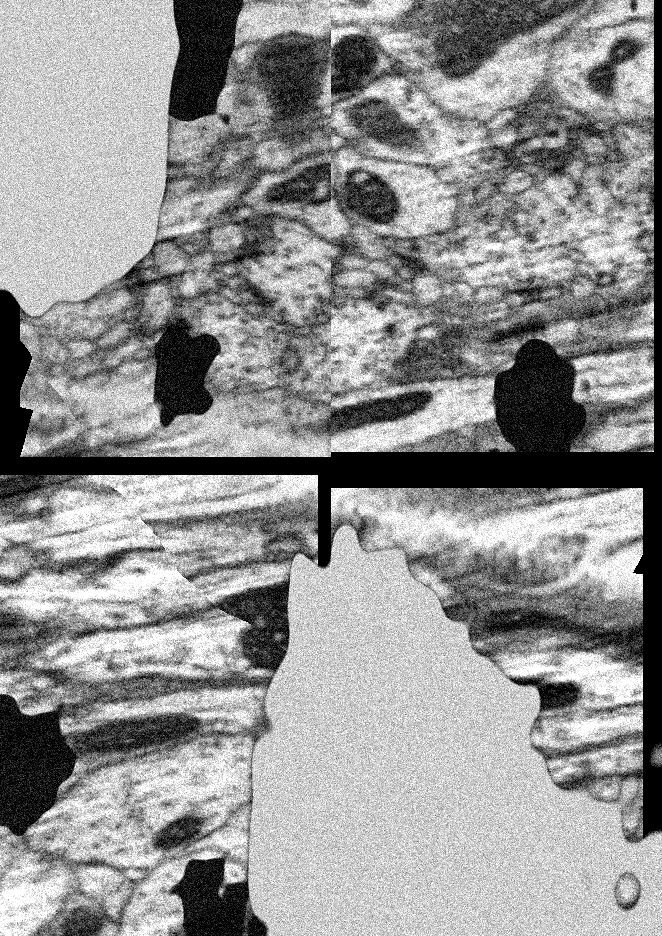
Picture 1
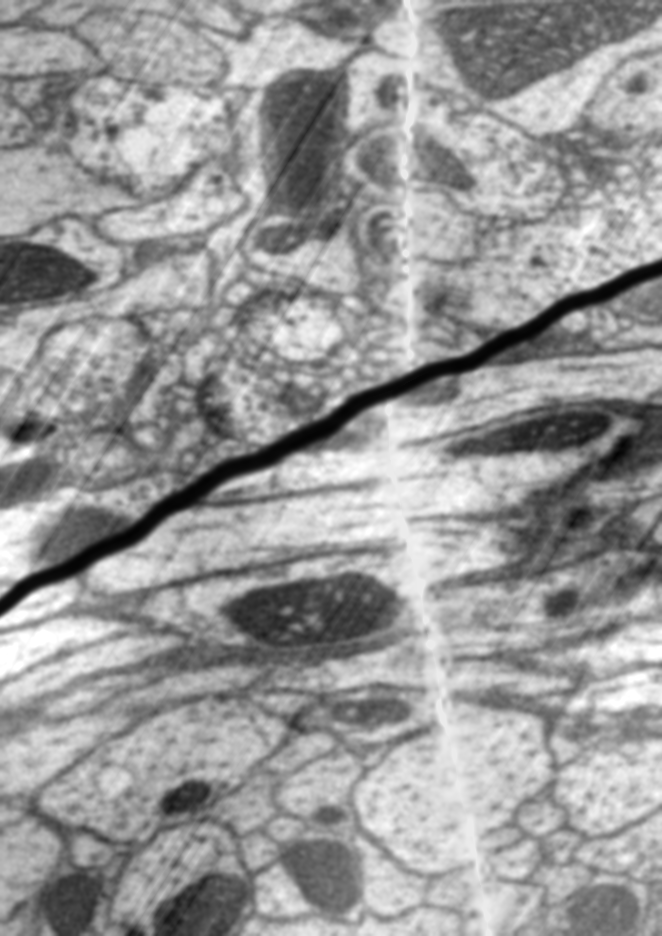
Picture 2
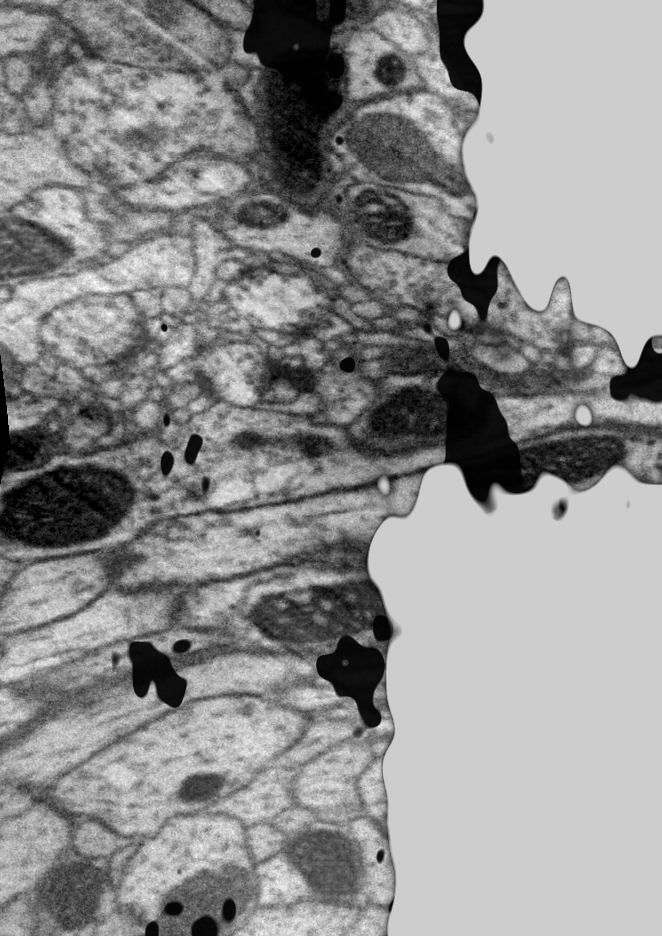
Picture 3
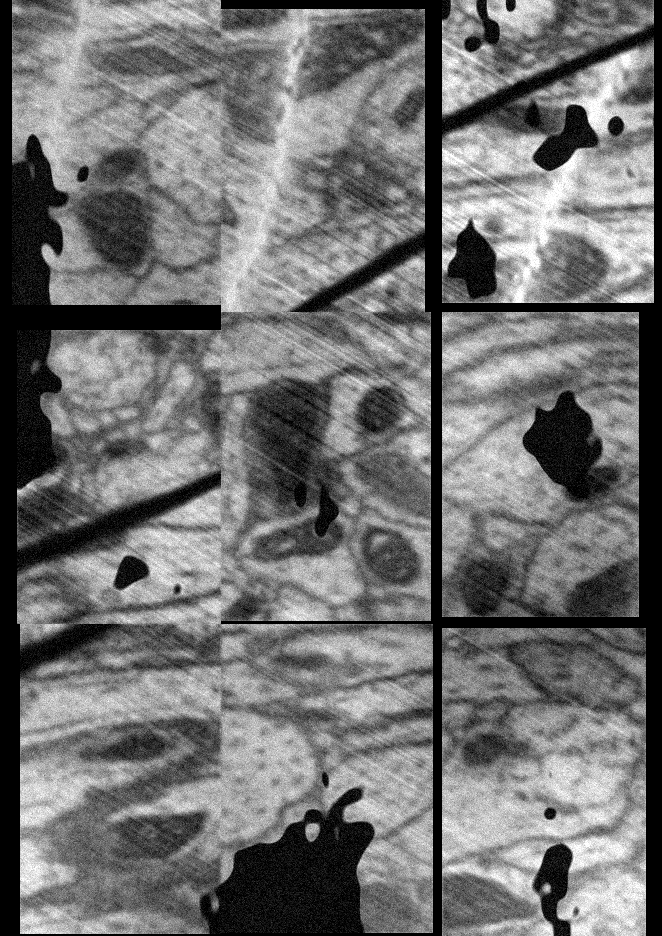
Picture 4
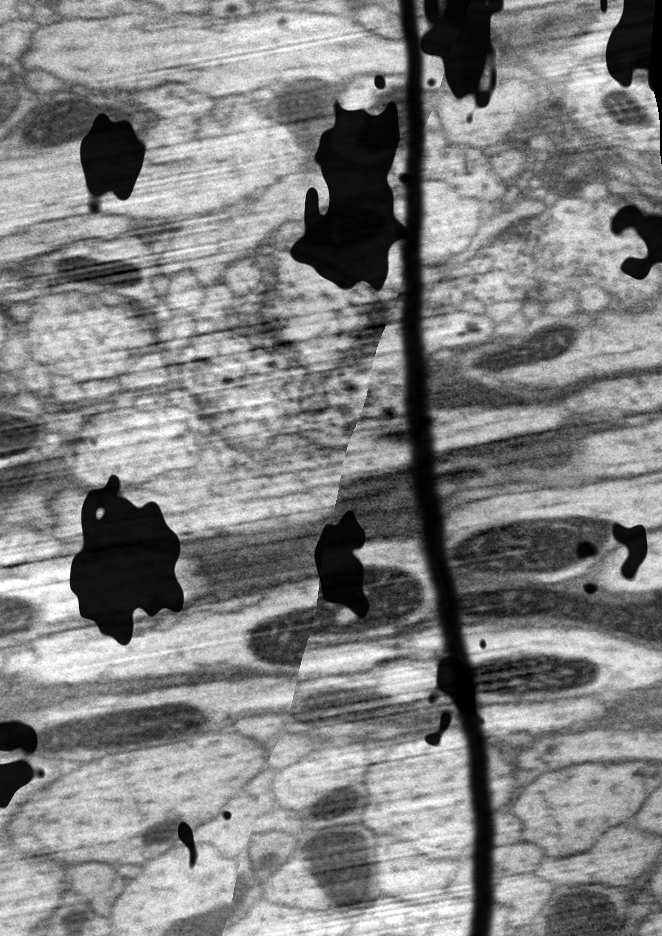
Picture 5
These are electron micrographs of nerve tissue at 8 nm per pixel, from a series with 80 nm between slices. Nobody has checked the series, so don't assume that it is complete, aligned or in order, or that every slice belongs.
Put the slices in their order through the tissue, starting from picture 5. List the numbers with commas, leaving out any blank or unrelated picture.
5, 1, 4, 2, 3

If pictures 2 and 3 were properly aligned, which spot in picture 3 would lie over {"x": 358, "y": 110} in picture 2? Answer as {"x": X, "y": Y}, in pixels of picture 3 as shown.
{"x": 354, "y": 94}

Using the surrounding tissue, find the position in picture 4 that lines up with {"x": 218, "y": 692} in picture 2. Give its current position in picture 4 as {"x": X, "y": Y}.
{"x": 634, "y": 369}

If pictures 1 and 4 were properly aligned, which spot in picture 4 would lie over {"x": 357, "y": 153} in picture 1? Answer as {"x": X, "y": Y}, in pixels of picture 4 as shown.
{"x": 384, "y": 515}

